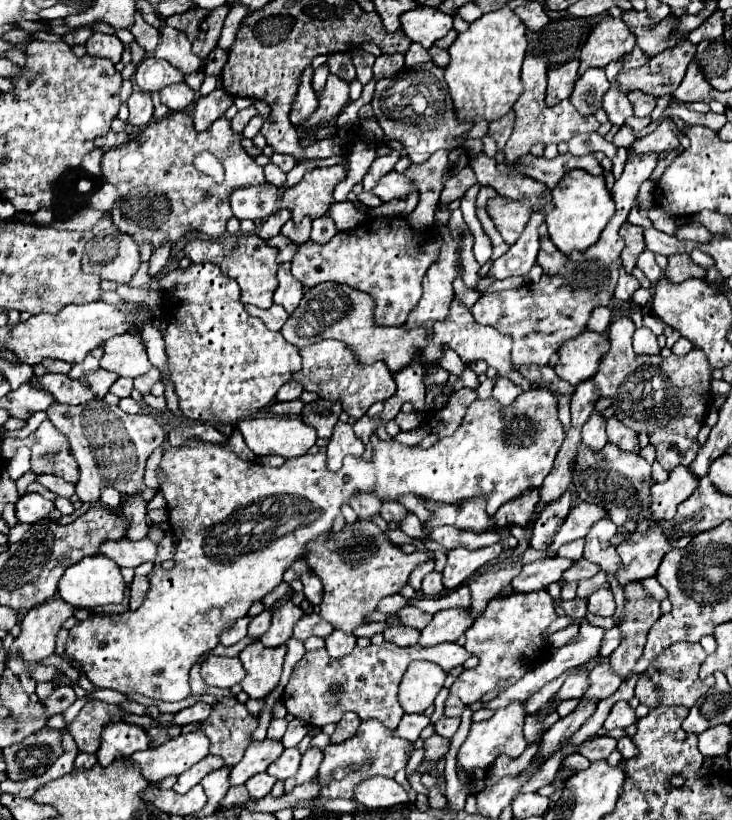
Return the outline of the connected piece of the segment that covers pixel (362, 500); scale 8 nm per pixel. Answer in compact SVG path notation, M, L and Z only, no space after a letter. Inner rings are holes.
M358 494L358 498L350 498L348 502L360 520L370 520L374 514L380 512L382 502L378 502L378 498L374 498L374 494Z

